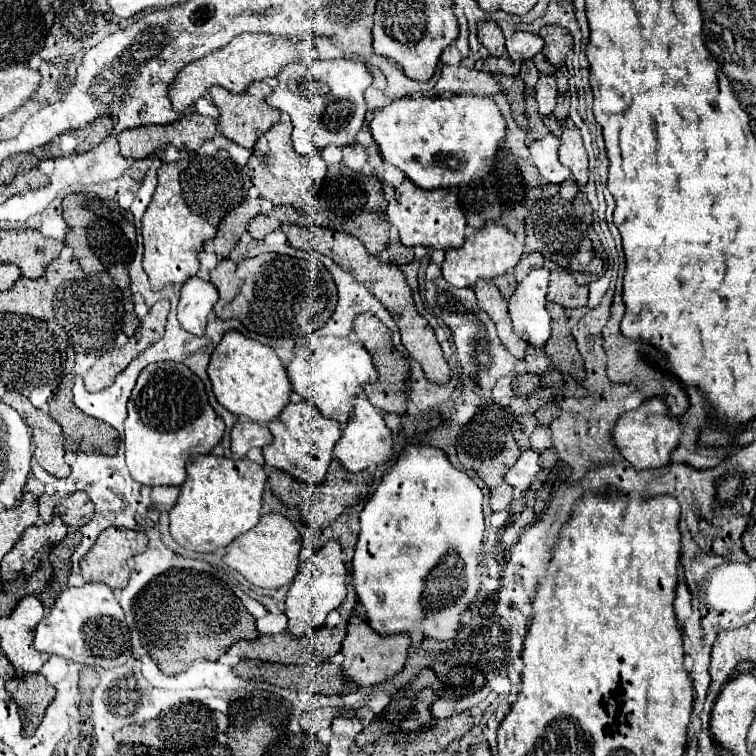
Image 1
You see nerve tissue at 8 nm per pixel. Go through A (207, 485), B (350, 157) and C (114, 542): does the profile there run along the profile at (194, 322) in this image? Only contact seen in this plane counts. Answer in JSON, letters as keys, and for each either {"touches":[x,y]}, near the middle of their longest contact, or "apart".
{"A":"apart","B":"apart","C":"apart"}

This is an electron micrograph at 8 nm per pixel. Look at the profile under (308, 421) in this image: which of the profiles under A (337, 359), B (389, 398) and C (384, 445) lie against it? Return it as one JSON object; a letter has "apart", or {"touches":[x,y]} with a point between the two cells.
{"A":{"touches":[322,413]},"B":"apart","C":{"touches":[336,442]}}

